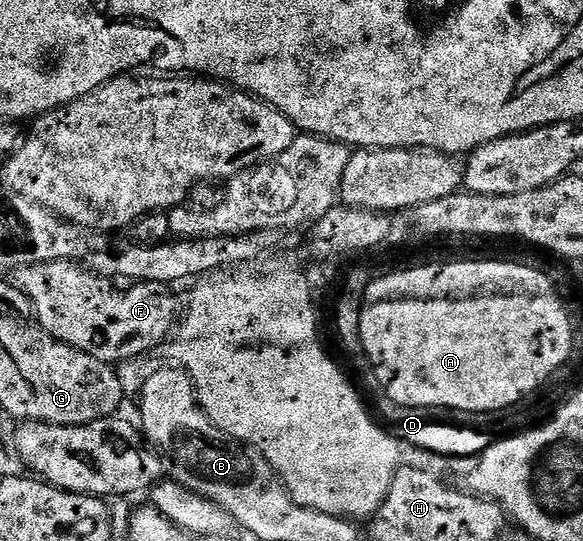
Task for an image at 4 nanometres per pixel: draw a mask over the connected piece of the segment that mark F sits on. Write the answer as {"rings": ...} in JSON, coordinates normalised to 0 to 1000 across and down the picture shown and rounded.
{"rings":[[[127,482],[63,486],[34,494],[27,521],[51,553],[63,603],[93,627],[123,638],[190,675],[257,649],[300,610],[309,590],[309,553],[283,523],[204,527],[184,510],[163,508]]]}

